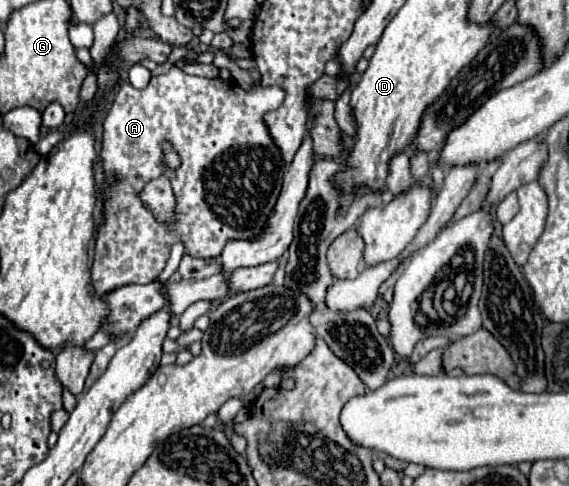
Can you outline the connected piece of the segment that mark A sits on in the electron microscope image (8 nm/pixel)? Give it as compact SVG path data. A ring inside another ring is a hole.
M172 68L168 74L162 74L162 76L152 76L150 84L144 88L144 90L136 90L132 84L122 84L114 102L112 102L112 108L108 110L106 118L104 118L104 140L102 140L102 150L100 150L100 158L102 158L102 166L104 166L104 172L106 174L116 174L118 176L118 184L108 188L106 190L106 204L104 204L104 218L106 218L106 224L100 226L100 230L96 232L96 244L94 244L94 262L92 262L92 286L96 290L96 296L104 296L108 294L110 290L118 288L118 286L124 286L124 284L144 284L144 282L152 282L158 278L158 274L164 270L166 266L166 260L170 256L170 246L174 242L184 242L186 246L186 252L190 256L196 256L196 258L216 258L224 244L230 240L230 238L252 238L256 236L262 226L266 224L266 218L268 214L272 212L272 206L280 194L280 182L282 182L282 176L284 176L284 170L286 170L286 164L282 162L280 158L280 150L276 150L270 134L268 134L268 128L262 120L262 116L268 112L268 110L274 110L276 106L280 106L280 102L284 100L284 90L282 88L262 88L262 86L256 86L252 92L228 92L228 102L226 106L220 104L220 110L218 110L218 80L210 80L210 78L204 78L199 76L193 76L184 74L180 68ZM162 142L168 142L172 146L172 150L180 156L180 166L178 168L166 168L164 166L164 152L162 152ZM164 174L170 184L172 184L172 190L174 190L174 196L176 196L176 212L178 212L178 222L172 224L172 226L164 226L160 222L156 222L156 218L152 218L152 214L148 212L148 208L140 202L140 198L136 196L142 186L150 180L150 178L156 178Z

